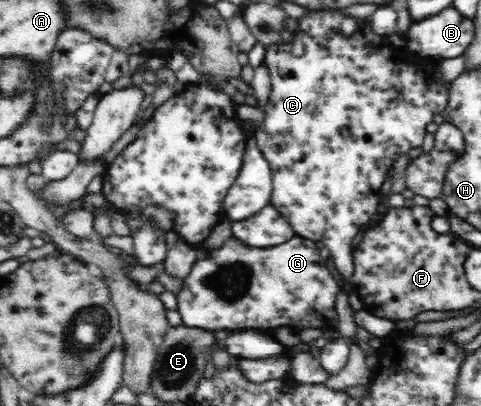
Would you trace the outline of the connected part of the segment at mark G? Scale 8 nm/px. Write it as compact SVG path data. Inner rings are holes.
M300 235L287 239L287 242L274 247L252 247L233 237L222 246L212 249L205 257L199 257L190 274L184 278L184 288L177 295L178 313L183 325L214 330L234 328L276 328L287 326L296 332L306 327L335 327L338 312L339 287L327 268L327 262L320 257L320 245Z

